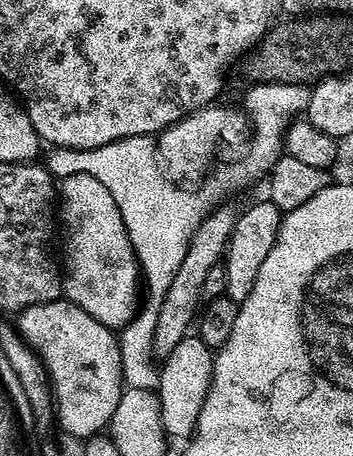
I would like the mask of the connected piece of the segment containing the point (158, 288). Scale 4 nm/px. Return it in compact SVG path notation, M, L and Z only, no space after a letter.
M254 83L250 88L253 89L246 94L243 104L243 111L251 125L251 139L244 153L246 156L238 164L229 164L219 170L217 168L197 188L198 192L188 192L188 187L178 186L163 175L153 136L123 138L91 150L54 147L50 151L53 153L47 159L47 167L55 178L91 174L91 178L99 178L99 182L111 190L111 198L115 198L119 206L123 226L137 255L145 291L143 303L138 307L136 316L119 332L121 379L128 387L143 390L157 387L159 364L153 355L155 322L159 318L163 294L167 294L167 286L171 286L171 278L175 278L175 270L179 270L195 230L199 230L205 217L216 205L229 198L236 188L245 188L255 183L260 176L261 179L268 177L275 162L283 154L285 132L289 125L309 107L310 89L305 86Z

